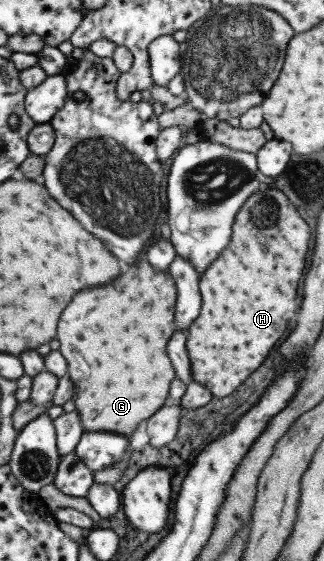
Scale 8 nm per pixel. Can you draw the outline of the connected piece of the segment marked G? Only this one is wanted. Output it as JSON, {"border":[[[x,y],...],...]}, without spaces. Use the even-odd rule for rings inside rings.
{"border":[[[141,260],[137,266],[129,266],[117,282],[81,290],[69,310],[65,310],[57,338],[61,340],[61,352],[69,360],[69,374],[76,384],[74,402],[86,431],[107,431],[129,437],[143,420],[149,420],[165,406],[171,382],[175,380],[175,368],[167,354],[169,340],[175,332],[175,282],[169,271],[159,272],[149,260]]]}

